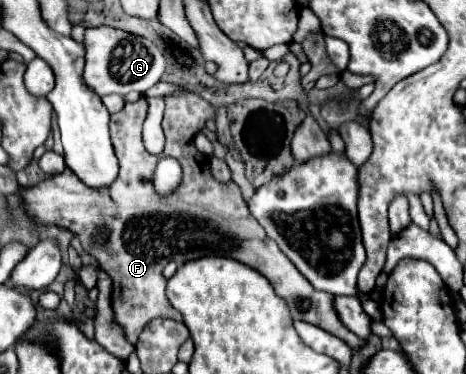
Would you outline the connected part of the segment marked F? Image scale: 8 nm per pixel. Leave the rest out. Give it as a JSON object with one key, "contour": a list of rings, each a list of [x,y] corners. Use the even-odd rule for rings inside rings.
{"contour":[[[189,90],[179,96],[167,96],[165,104],[167,106],[163,116],[163,130],[167,144],[159,156],[147,154],[145,146],[141,146],[141,124],[145,120],[145,112],[135,112],[135,106],[131,110],[129,106],[125,106],[121,112],[111,116],[111,142],[115,148],[115,156],[119,158],[121,170],[119,178],[109,188],[91,190],[83,186],[75,172],[67,168],[65,172],[41,180],[31,188],[17,190],[17,196],[23,202],[23,210],[33,222],[71,230],[81,240],[81,246],[97,258],[99,268],[109,274],[109,278],[113,280],[113,320],[123,328],[125,338],[135,344],[145,324],[153,318],[171,318],[177,322],[183,320],[181,314],[169,304],[165,294],[167,282],[161,272],[167,262],[173,260],[177,264],[185,264],[195,258],[217,254],[235,258],[265,274],[273,288],[277,288],[277,296],[287,302],[293,320],[315,324],[325,332],[339,336],[343,342],[349,344],[351,350],[363,348],[365,340],[351,334],[351,330],[347,330],[339,320],[333,308],[335,296],[315,290],[307,282],[307,278],[303,278],[303,274],[299,274],[299,270],[291,266],[291,260],[283,252],[279,252],[275,242],[267,238],[259,222],[251,218],[247,204],[241,198],[239,186],[235,182],[219,184],[211,178],[209,160],[201,156],[191,142],[195,134],[205,126],[207,118],[215,118],[215,108]],[[129,150],[137,150],[139,158],[129,160]],[[167,156],[177,158],[181,162],[183,184],[169,200],[161,200],[153,190],[151,176],[157,162]],[[99,226],[109,228],[109,242],[103,246],[91,242],[91,236],[97,232]]]}

